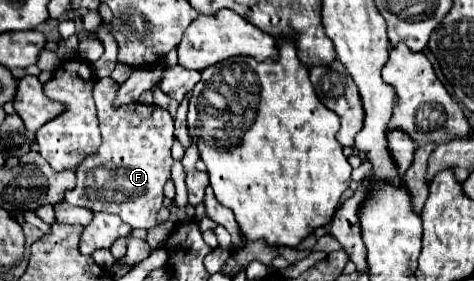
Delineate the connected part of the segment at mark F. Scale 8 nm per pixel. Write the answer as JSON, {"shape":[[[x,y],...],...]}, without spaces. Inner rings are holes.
{"shape":[[[102,78],[94,84],[94,102],[98,106],[98,122],[102,130],[102,146],[92,158],[86,158],[80,164],[80,170],[76,170],[76,190],[68,194],[66,202],[72,206],[84,206],[94,212],[110,212],[118,214],[126,224],[132,228],[144,228],[150,230],[156,226],[156,214],[162,208],[164,200],[164,184],[170,180],[170,168],[174,164],[170,156],[170,148],[174,142],[174,118],[166,108],[160,106],[146,106],[146,104],[128,104],[122,108],[114,108],[114,98],[116,98],[118,84],[112,78]]]}

